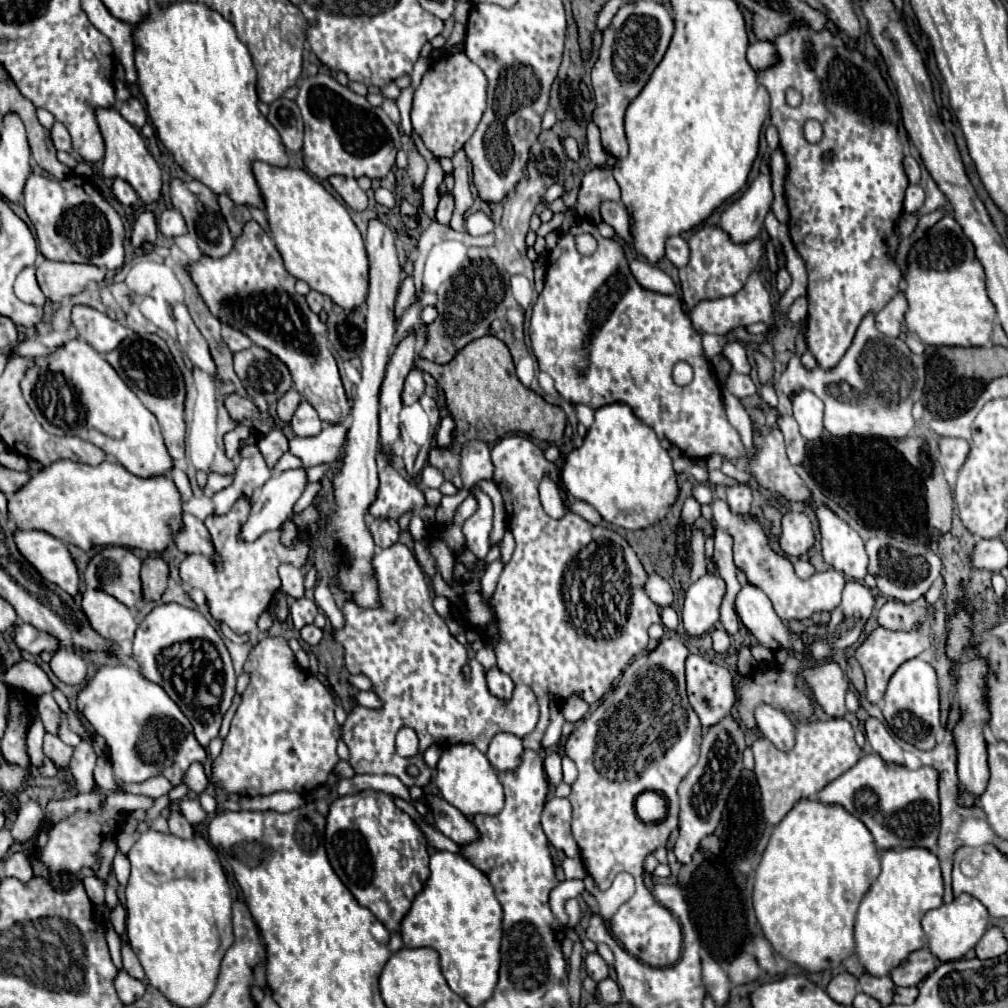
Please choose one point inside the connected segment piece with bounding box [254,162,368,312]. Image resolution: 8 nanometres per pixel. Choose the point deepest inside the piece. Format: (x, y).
(320, 244)

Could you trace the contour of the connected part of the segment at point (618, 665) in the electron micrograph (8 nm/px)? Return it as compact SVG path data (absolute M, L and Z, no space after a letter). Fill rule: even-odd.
M506 436L506 438L502 438L502 440L492 448L492 464L494 464L494 482L496 482L496 486L500 488L500 494L502 494L502 498L504 498L504 510L506 510L506 518L508 518L508 520L506 520L506 522L508 522L507 527L512 532L514 540L516 540L516 548L514 548L512 560L505 564L504 570L502 570L502 574L500 574L500 580L498 580L498 586L496 586L494 596L492 596L490 602L488 602L488 600L482 596L482 592L480 592L480 576L482 576L482 572L480 572L480 574L472 574L472 572L468 572L464 566L456 566L456 582L458 582L458 586L448 586L448 584L442 580L440 574L436 574L436 576L432 578L432 586L434 586L434 592L436 592L436 594L442 594L442 596L446 596L446 598L452 602L454 612L460 612L460 614L462 614L462 620L464 620L468 626L476 626L482 634L492 634L492 632L496 632L496 630L500 632L500 642L498 642L496 648L494 648L494 650L496 650L496 658L498 658L498 668L500 668L502 672L506 672L516 684L522 682L522 684L530 686L530 688L534 690L536 698L538 698L538 704L540 704L540 720L538 720L538 726L536 726L536 730L534 730L532 734L528 734L522 742L524 742L524 748L530 748L530 750L540 752L540 750L542 750L542 736L544 736L544 732L546 732L546 728L548 728L548 720L550 720L550 718L548 718L548 696L550 696L550 694L556 694L558 700L566 700L570 694L580 692L582 698L584 698L588 704L598 702L598 700L610 690L610 686L614 684L614 680L622 676L622 672L624 672L624 668L630 664L630 660L632 660L638 652L642 652L642 650L646 648L646 644L648 644L648 628L652 626L652 622L660 622L660 614L658 614L658 606L656 606L656 604L646 596L646 592L644 592L644 582L646 582L646 576L648 576L648 574L646 574L646 570L642 568L642 564L640 564L638 556L634 554L634 550L628 546L628 542L626 542L620 534L616 534L616 532L612 532L612 530L608 530L608 528L604 528L604 526L594 526L594 524L586 522L582 516L576 516L576 514L570 512L570 510L568 510L562 518L558 518L558 520L550 518L550 516L544 512L544 508L542 508L542 504L540 504L540 498L538 498L538 486L540 486L540 480L542 480L546 474L548 474L548 476L558 485L560 495L565 504L569 505L569 502L566 491L559 486L559 469L556 468L554 462L548 462L548 460L544 458L544 452L542 452L542 448L540 448L538 444L534 444L530 438L524 438L524 436ZM458 594L460 594L462 600L464 600L464 608L456 606L456 596L458 596Z

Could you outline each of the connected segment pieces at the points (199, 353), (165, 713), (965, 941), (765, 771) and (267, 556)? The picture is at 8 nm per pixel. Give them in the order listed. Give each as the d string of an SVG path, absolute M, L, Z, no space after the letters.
M184 304L174 306L174 318L178 328L178 342L186 350L186 356L192 360L194 366L202 368L208 374L214 374L216 364L208 352L208 344L204 336L200 336L200 330L196 328L194 320L188 314L188 308Z
M102 666L78 694L78 712L106 738L114 774L120 782L144 782L168 770L168 780L176 788L192 762L204 764L208 760L208 750L196 740L184 712L162 686L146 680L134 666Z
M968 894L956 896L950 904L942 904L940 908L926 912L926 916L922 918L922 928L928 936L928 948L940 962L964 958L978 944L980 936L984 936L988 926L990 926L988 910L974 896Z
M844 718L796 724L796 746L792 752L780 752L766 738L758 738L752 744L752 752L756 760L754 774L762 790L764 818L768 824L778 824L796 802L814 798L816 792L852 768L862 756L862 748L854 740L854 728Z
M240 496L232 510L224 516L208 516L206 528L212 534L214 542L214 562L208 556L186 556L186 560L180 564L180 578L190 584L192 588L204 590L210 606L210 614L218 622L226 622L232 632L236 634L250 634L256 630L258 616L268 610L272 596L280 588L280 576L278 566L282 562L290 562L296 568L302 568L308 560L308 554L312 550L312 540L320 530L320 510L312 504L300 514L292 516L292 522L298 530L298 542L294 546L284 546L280 542L282 528L264 532L254 542L240 540L240 528L248 520L252 504L248 496Z

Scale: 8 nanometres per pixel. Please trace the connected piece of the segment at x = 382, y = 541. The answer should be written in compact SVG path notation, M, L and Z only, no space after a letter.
M376 518L376 520L370 524L370 534L372 534L376 546L380 546L380 548L390 548L392 544L398 542L400 528L398 528L398 522L396 522L396 520Z

